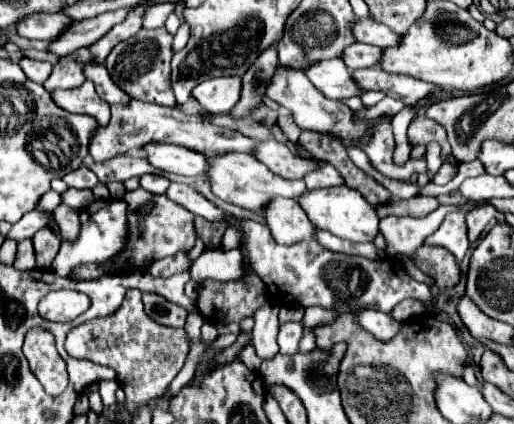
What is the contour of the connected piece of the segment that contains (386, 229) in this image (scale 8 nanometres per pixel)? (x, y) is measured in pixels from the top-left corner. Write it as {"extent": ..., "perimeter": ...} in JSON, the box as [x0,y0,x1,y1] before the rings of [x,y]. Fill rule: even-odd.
{"extent":[379,205,451,257],"perimeter":[[[439,205],[431,215],[423,219],[413,219],[413,217],[397,217],[397,215],[387,215],[381,219],[379,233],[385,237],[387,249],[385,253],[391,257],[397,255],[409,255],[413,253],[419,245],[423,245],[425,237],[437,229],[445,217],[445,213],[451,211],[451,205]]]}

